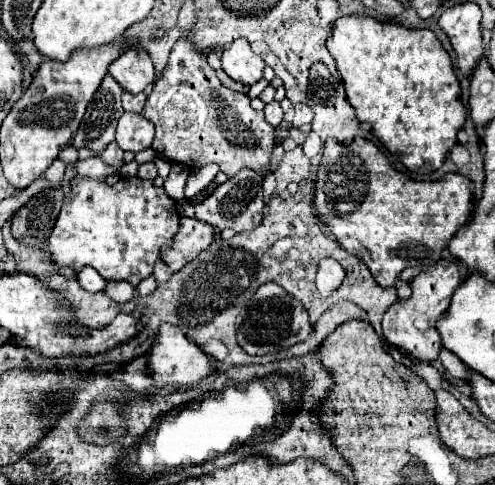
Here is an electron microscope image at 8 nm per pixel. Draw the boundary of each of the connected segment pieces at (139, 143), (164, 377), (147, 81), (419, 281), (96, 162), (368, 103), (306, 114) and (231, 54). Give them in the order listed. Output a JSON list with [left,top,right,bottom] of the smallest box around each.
[[116,113,154,153],[148,323,214,387],[108,47,156,95],[382,259,460,363],[72,157,112,179],[326,15,466,171],[294,103,312,127],[222,39,264,85]]

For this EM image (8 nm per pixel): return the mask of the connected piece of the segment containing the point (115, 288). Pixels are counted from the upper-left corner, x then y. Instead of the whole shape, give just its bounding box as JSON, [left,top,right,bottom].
[104,281,134,303]

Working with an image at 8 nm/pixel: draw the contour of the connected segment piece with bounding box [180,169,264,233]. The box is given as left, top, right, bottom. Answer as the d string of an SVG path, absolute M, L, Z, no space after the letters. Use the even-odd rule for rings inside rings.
M244 169L240 171L236 177L228 179L226 183L218 185L216 191L204 199L198 205L190 205L186 199L180 201L180 213L188 215L188 217L196 217L204 223L210 223L212 227L222 229L234 229L236 233L242 231L252 231L260 225L262 221L262 209L264 209L264 195L262 195L262 177L258 173L254 173L252 169Z

